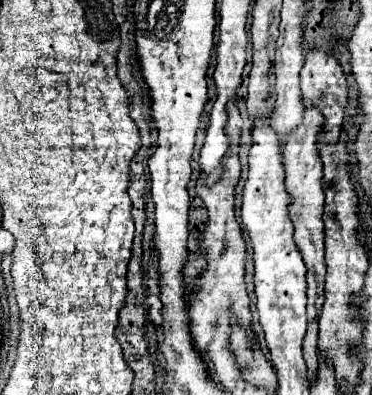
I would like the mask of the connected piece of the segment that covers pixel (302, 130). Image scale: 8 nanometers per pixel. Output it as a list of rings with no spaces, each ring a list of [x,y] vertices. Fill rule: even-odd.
[[[304,109],[304,119],[294,133],[290,133],[284,147],[284,163],[286,163],[286,187],[292,197],[290,203],[290,219],[294,223],[294,241],[304,257],[308,267],[308,333],[304,337],[304,359],[308,365],[308,379],[314,377],[318,367],[318,317],[322,313],[324,303],[324,277],[326,277],[326,261],[324,261],[324,193],[322,193],[322,159],[318,155],[318,125],[322,125],[322,113],[318,109]]]

